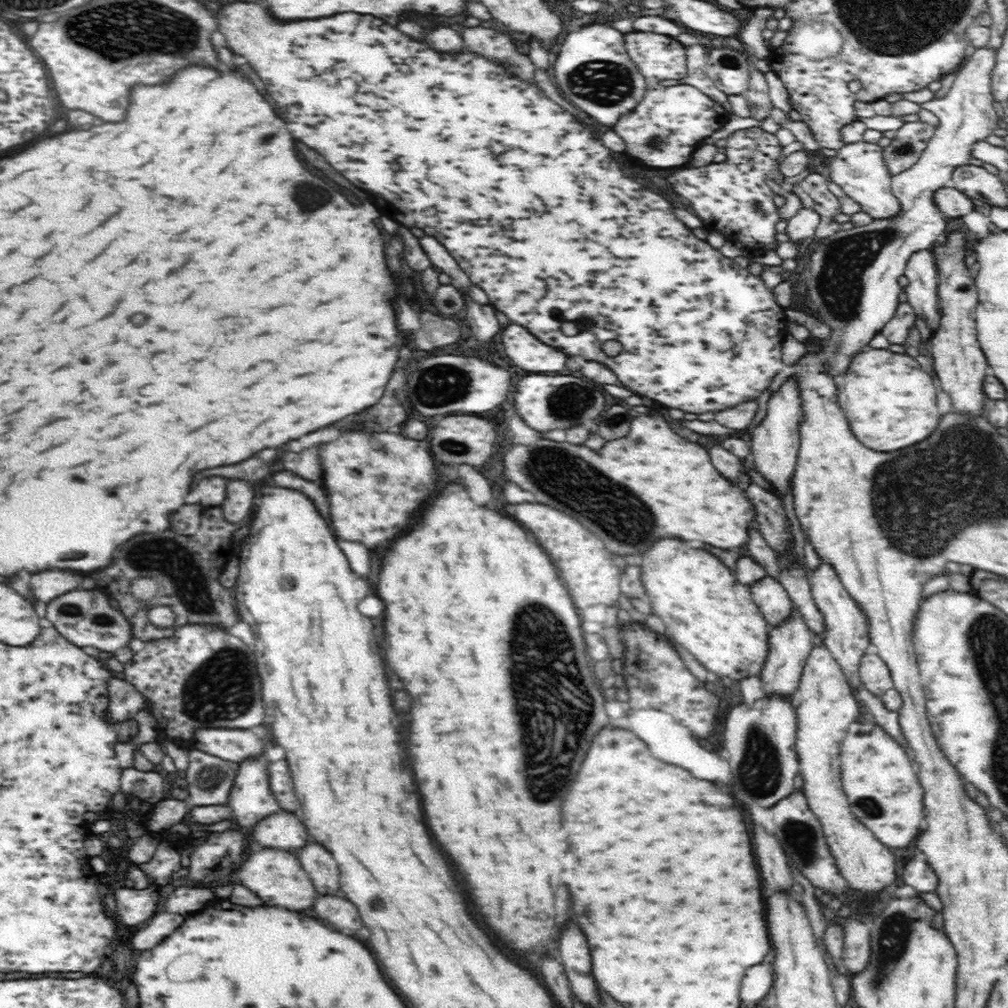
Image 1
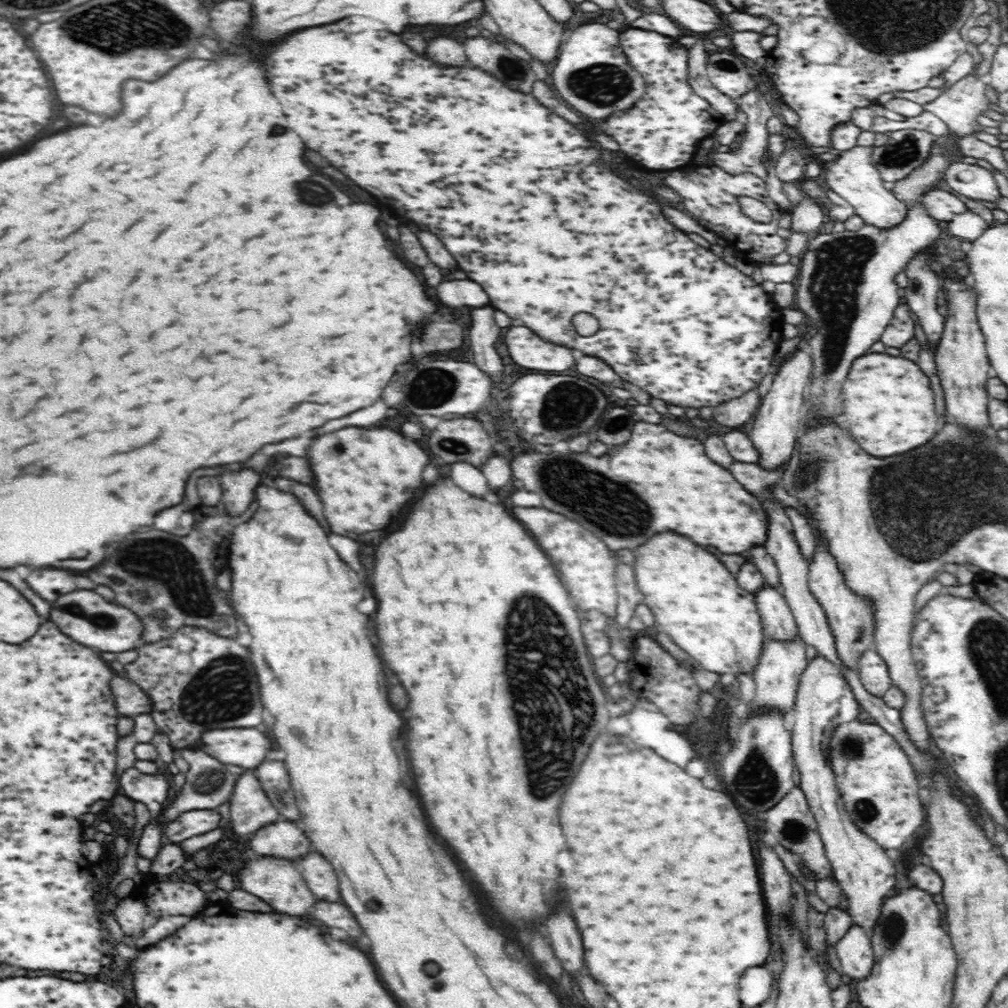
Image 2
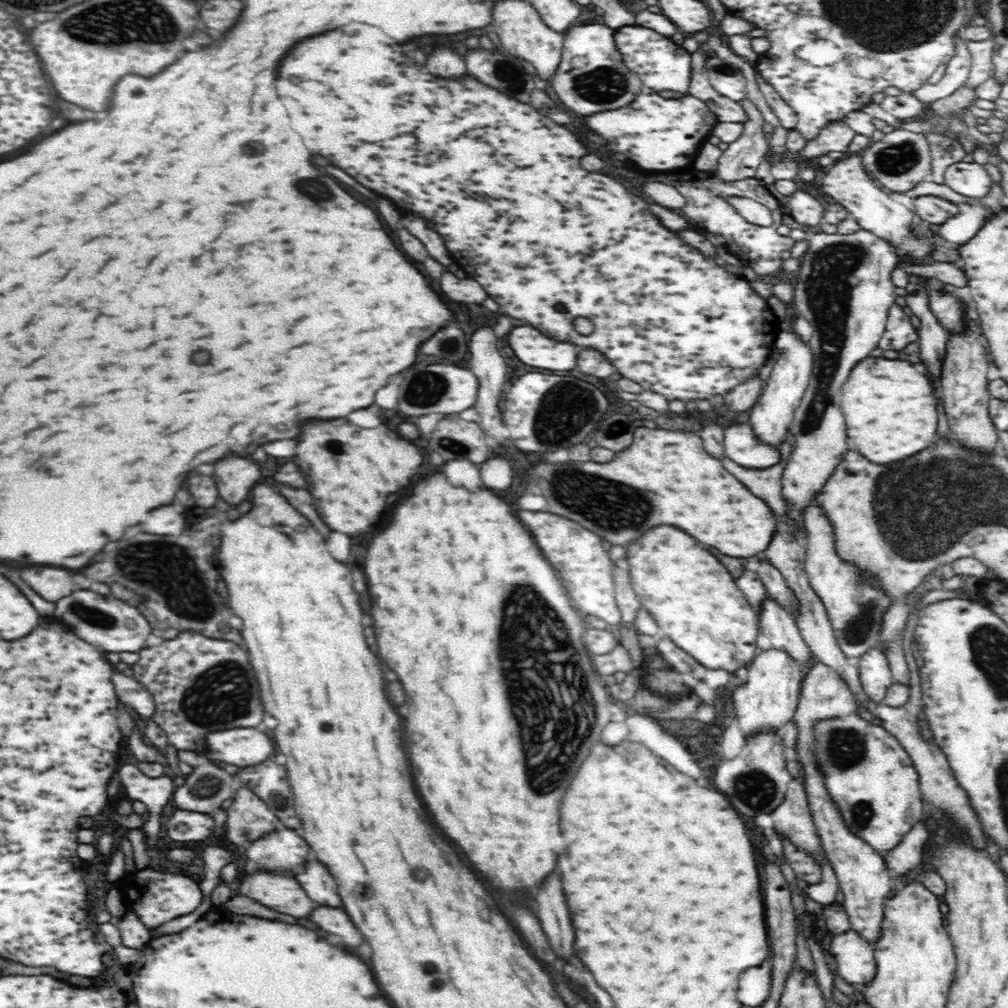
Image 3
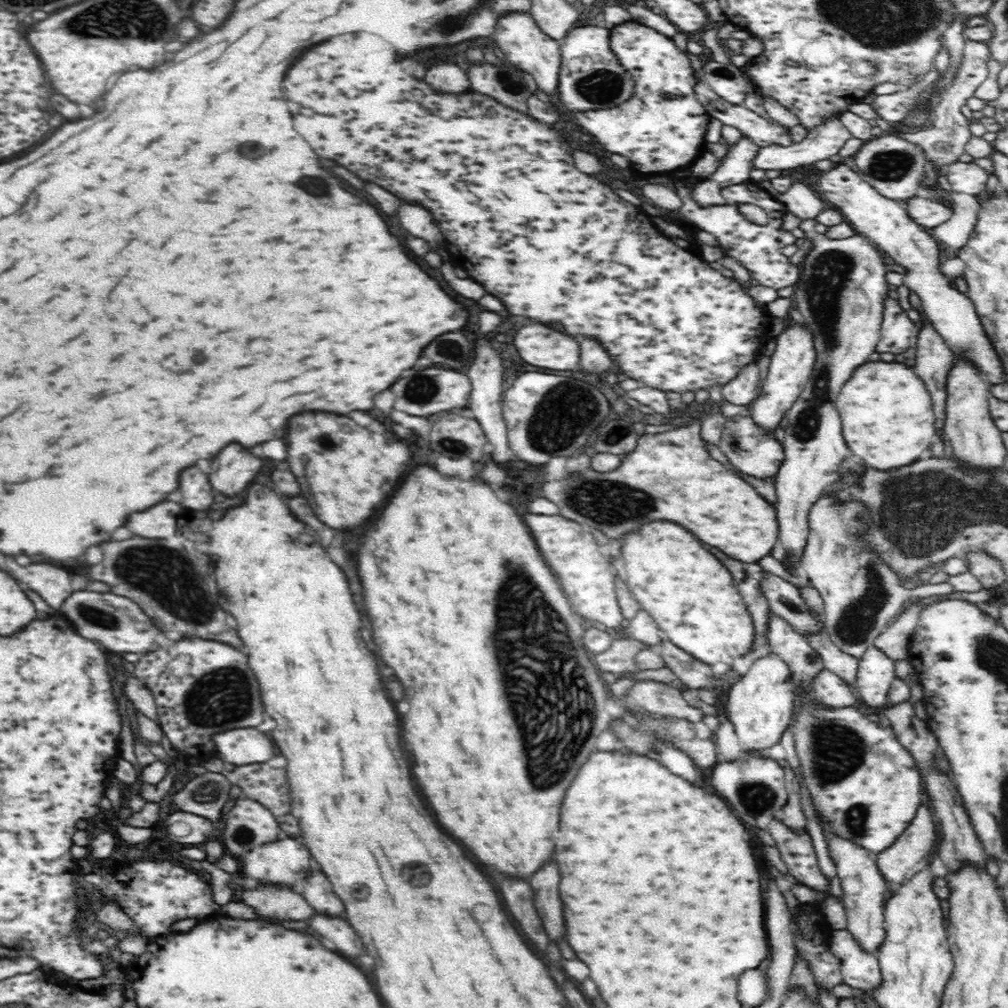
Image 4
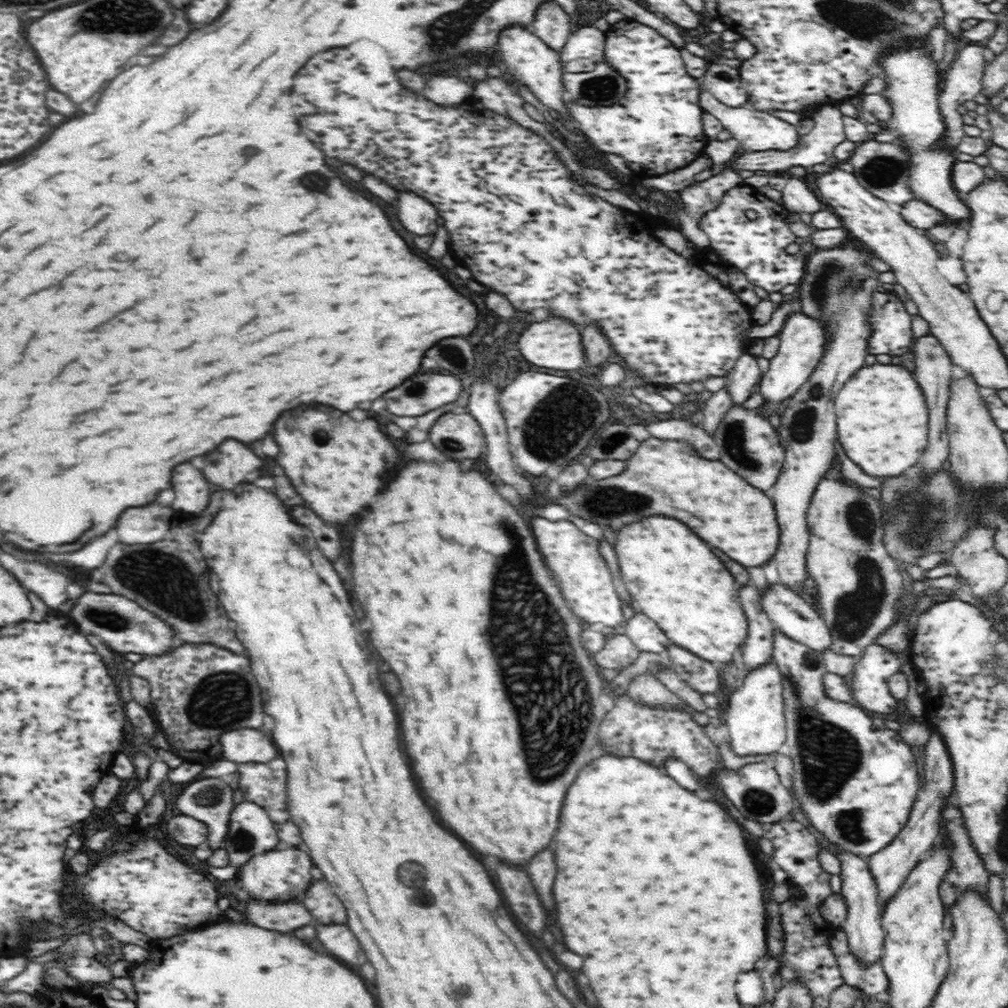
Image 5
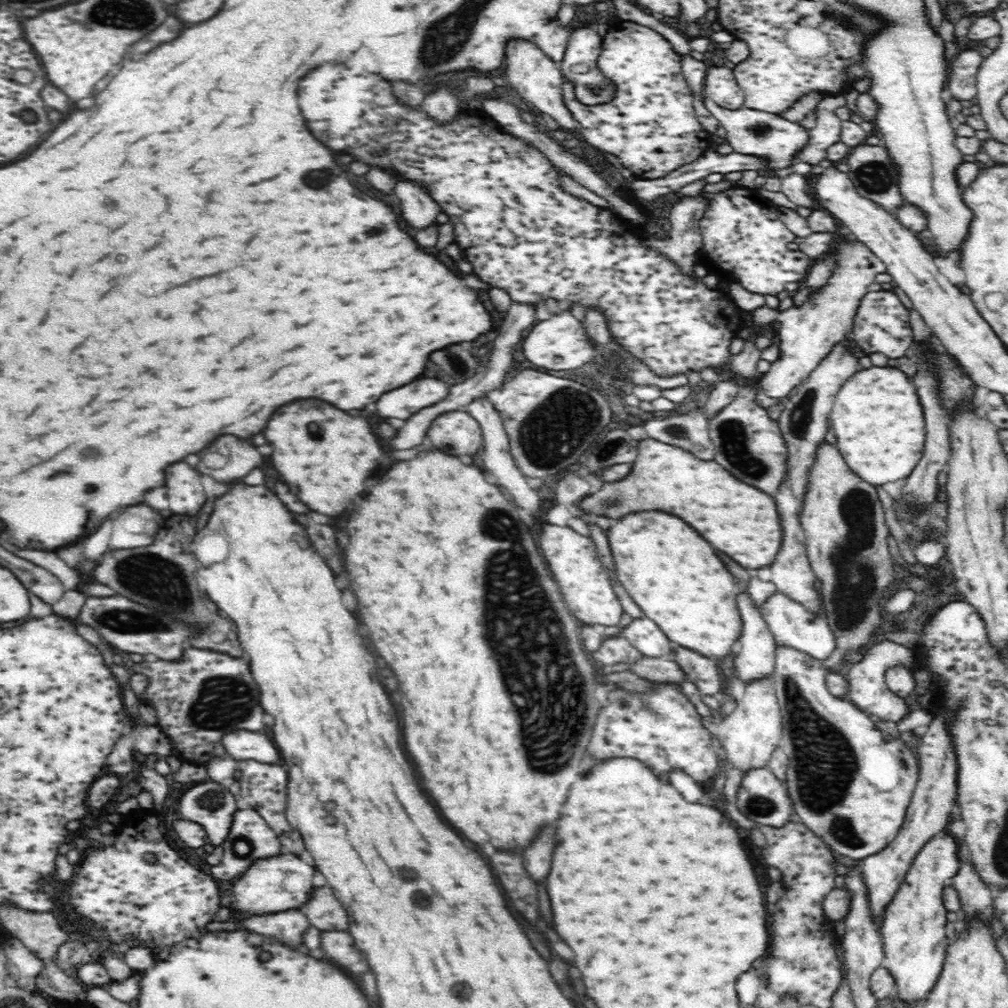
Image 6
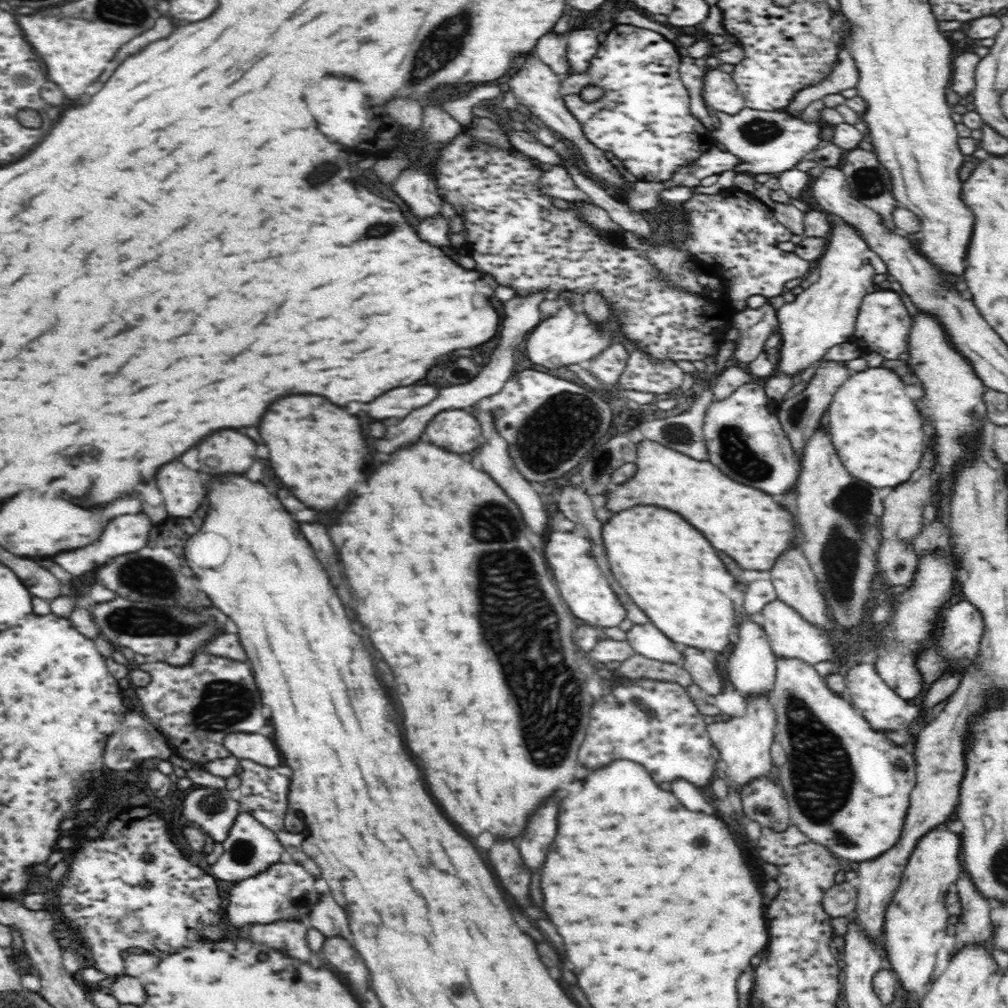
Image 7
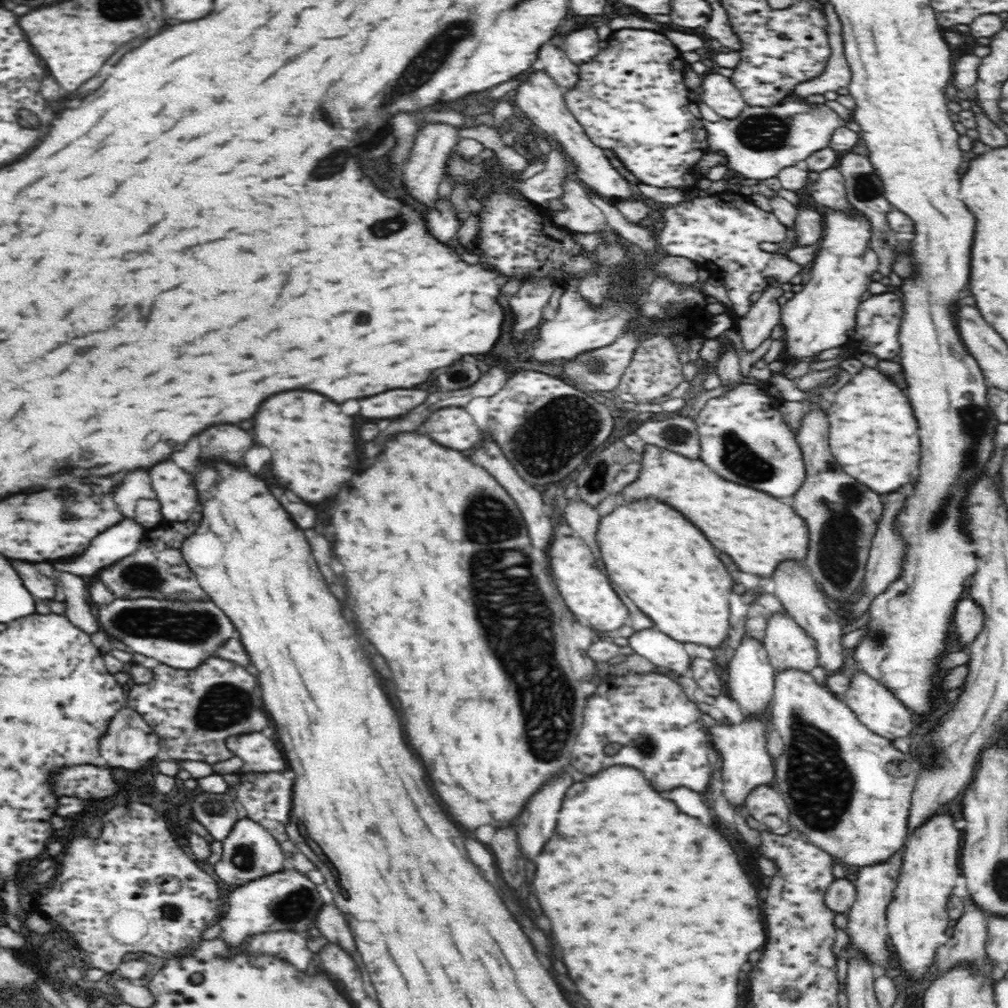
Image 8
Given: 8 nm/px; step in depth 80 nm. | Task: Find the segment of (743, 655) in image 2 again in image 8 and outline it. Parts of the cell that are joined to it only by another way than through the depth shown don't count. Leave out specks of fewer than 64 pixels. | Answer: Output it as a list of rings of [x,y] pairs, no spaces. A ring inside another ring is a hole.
[[[654,498],[638,499],[632,504],[618,506],[612,514],[600,518],[597,544],[610,580],[618,584],[646,616],[650,616],[660,632],[682,643],[703,644],[713,649],[728,640],[729,618],[732,616],[728,596],[734,582],[724,564],[718,560],[714,546],[680,512]]]

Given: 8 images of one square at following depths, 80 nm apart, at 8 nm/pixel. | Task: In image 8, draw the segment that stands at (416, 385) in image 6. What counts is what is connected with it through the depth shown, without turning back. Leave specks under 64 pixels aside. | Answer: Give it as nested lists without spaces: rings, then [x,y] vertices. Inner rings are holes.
[[[388,390],[384,394],[376,394],[360,400],[360,414],[366,418],[396,418],[406,414],[408,410],[420,406],[428,398],[426,390]]]

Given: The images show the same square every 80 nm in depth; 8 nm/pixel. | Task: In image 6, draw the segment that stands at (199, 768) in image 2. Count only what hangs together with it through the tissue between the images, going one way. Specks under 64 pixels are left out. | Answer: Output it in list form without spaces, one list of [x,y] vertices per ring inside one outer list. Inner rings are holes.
[[[204,782],[184,792],[178,806],[182,818],[202,824],[208,832],[210,844],[220,846],[224,842],[224,836],[229,833],[232,814],[238,810],[234,800],[236,798],[228,788]]]

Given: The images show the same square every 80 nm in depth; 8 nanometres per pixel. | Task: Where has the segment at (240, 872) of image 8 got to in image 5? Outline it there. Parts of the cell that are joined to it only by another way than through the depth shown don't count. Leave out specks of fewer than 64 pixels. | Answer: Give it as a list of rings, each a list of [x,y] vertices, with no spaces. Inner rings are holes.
[[[242,802],[238,804],[234,810],[232,810],[232,818],[230,818],[230,828],[228,828],[228,834],[224,838],[224,848],[228,852],[228,858],[230,858],[230,866],[224,868],[216,868],[216,870],[208,870],[214,878],[218,880],[230,880],[234,878],[236,870],[248,862],[248,858],[252,858],[254,854],[262,854],[266,850],[274,850],[280,842],[278,830],[274,828],[274,823],[270,815],[265,808],[260,808],[258,804],[254,802]]]

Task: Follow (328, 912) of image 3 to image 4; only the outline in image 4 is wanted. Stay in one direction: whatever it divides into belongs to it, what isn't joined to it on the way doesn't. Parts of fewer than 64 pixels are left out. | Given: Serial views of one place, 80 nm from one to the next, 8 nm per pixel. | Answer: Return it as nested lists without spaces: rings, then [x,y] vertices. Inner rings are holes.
[[[316,914],[311,918],[312,922],[308,922],[310,928],[314,928],[322,938],[332,942],[336,952],[346,954],[346,958],[364,954],[364,946],[360,938],[356,938],[356,932],[352,930],[352,926],[348,926],[344,918],[334,918],[326,914]]]

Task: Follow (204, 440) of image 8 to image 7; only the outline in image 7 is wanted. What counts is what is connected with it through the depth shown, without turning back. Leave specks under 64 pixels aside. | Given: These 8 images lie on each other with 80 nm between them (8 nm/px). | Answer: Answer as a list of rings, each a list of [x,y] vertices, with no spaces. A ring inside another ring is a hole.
[[[226,430],[220,436],[212,436],[208,442],[198,446],[200,460],[218,458],[220,468],[224,470],[202,470],[206,474],[244,474],[256,452],[256,444],[248,436],[240,436],[238,432]]]

